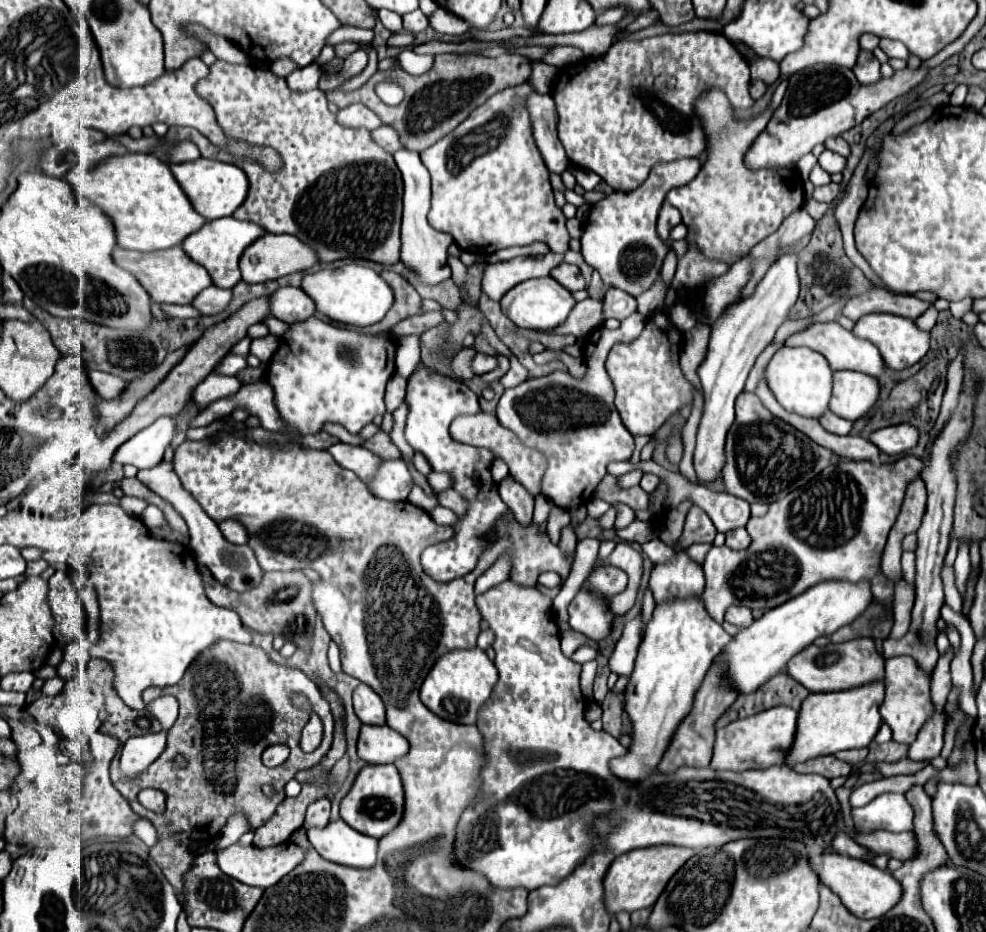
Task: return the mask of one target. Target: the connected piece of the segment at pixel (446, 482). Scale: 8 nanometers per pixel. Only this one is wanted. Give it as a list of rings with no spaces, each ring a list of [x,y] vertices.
[[[431,472],[427,476],[427,480],[429,480],[429,484],[431,484],[431,488],[433,488],[435,494],[453,488],[453,478],[447,472]]]

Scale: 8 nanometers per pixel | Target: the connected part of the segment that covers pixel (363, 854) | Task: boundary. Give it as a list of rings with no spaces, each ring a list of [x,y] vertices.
[[[331,820],[323,828],[309,828],[307,838],[329,862],[353,868],[371,868],[377,860],[377,840],[349,828],[343,820]]]

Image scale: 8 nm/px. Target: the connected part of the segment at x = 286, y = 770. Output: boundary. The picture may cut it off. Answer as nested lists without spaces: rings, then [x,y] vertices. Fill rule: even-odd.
[[[219,640],[219,642],[215,642],[215,646],[209,646],[207,650],[203,650],[203,654],[199,654],[199,658],[195,658],[195,662],[191,662],[191,666],[187,668],[187,674],[175,686],[147,688],[143,692],[143,702],[149,704],[157,696],[175,696],[177,702],[179,702],[179,718],[175,720],[173,728],[167,730],[167,746],[165,746],[163,754],[139,778],[135,778],[135,780],[123,780],[121,778],[121,772],[119,772],[119,756],[121,754],[119,752],[115,754],[115,758],[111,762],[111,779],[110,773],[107,772],[107,766],[99,766],[95,770],[93,770],[92,766],[91,772],[87,773],[85,766],[77,762],[77,770],[83,774],[83,780],[85,780],[85,776],[109,776],[109,780],[113,780],[113,786],[129,800],[133,812],[137,812],[141,818],[147,818],[147,820],[153,822],[153,826],[159,832],[159,842],[157,842],[155,848],[151,848],[151,858],[159,864],[165,878],[173,884],[173,888],[177,892],[177,898],[183,904],[183,894],[181,894],[183,874],[191,868],[193,858],[195,858],[195,854],[191,854],[189,850],[195,848],[195,846],[205,844],[205,842],[215,840],[221,834],[221,828],[225,826],[229,814],[243,812],[251,822],[251,830],[259,828],[267,818],[271,818],[277,804],[285,798],[283,786],[291,778],[295,778],[295,774],[299,770],[313,768],[323,758],[323,754],[327,754],[327,750],[331,748],[331,742],[333,742],[333,716],[331,716],[329,704],[321,696],[317,684],[313,680],[309,680],[301,670],[273,664],[261,648],[251,646],[251,644],[231,642],[231,640]],[[295,692],[303,692],[309,698],[315,714],[323,722],[323,740],[321,740],[319,748],[315,748],[309,754],[305,754],[299,748],[301,730],[309,722],[309,714],[297,710],[291,704],[289,696],[295,694]],[[271,744],[287,744],[291,748],[289,758],[277,768],[267,768],[261,762],[261,752]],[[177,754],[183,754],[187,758],[185,768],[173,768],[173,760],[175,760]],[[261,784],[273,786],[273,790],[277,794],[265,796],[261,792]],[[143,788],[155,788],[155,790],[161,790],[165,794],[167,800],[165,800],[165,812],[163,814],[155,814],[155,812],[143,808],[137,802],[137,792],[143,790]]]

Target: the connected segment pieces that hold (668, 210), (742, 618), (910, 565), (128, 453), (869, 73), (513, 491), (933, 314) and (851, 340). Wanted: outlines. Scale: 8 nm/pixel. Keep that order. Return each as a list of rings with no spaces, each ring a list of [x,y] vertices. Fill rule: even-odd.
[[[663,202],[661,210],[659,210],[659,220],[657,220],[657,224],[659,224],[659,236],[661,236],[663,240],[669,240],[671,228],[677,226],[679,222],[681,222],[679,210],[673,208],[669,202]]]
[[[731,606],[731,610],[727,610],[727,614],[725,614],[725,620],[729,624],[747,628],[753,622],[753,616],[751,616],[751,610],[747,610],[745,606]]]
[[[903,552],[901,564],[903,564],[903,578],[909,580],[909,584],[913,584],[913,580],[915,580],[915,554]]]
[[[165,416],[143,428],[139,434],[123,442],[113,456],[113,462],[121,466],[130,464],[138,470],[150,469],[163,460],[165,449],[175,436],[175,420]]]
[[[867,50],[859,52],[859,58],[853,66],[853,72],[861,84],[873,84],[881,78],[879,60],[873,56],[873,52],[867,52]]]
[[[507,476],[499,484],[499,496],[507,504],[507,508],[513,510],[517,522],[523,522],[523,524],[531,522],[531,516],[533,516],[533,496],[527,494],[527,490],[521,484],[517,484],[513,478]]]
[[[931,306],[927,312],[923,313],[923,316],[920,316],[919,318],[916,319],[916,325],[921,329],[921,330],[931,330],[933,326],[935,326],[935,322],[937,322],[937,310],[935,310],[935,306]]]
[[[825,322],[825,324],[811,324],[809,328],[805,328],[803,332],[791,334],[785,340],[785,346],[807,346],[819,354],[823,354],[831,366],[831,370],[855,370],[855,372],[863,372],[875,378],[881,376],[885,371],[885,363],[880,352],[869,340],[857,338],[853,336],[849,330],[845,330],[843,326],[839,326],[837,322]]]

